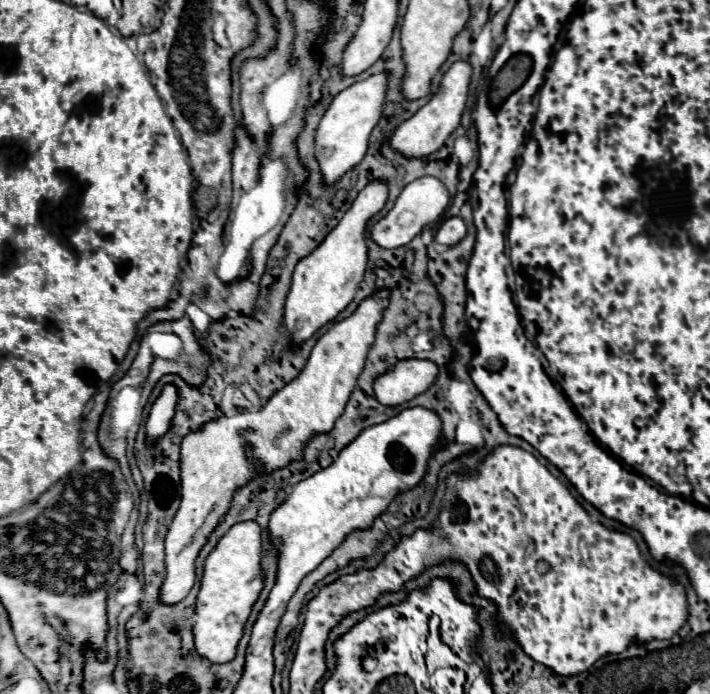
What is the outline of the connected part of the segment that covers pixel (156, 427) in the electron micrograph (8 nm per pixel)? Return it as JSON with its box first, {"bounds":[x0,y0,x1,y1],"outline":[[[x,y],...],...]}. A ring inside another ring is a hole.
{"bounds":[147,386,177,442],"outline":[[[165,386],[161,396],[155,400],[149,420],[147,420],[147,438],[149,442],[159,440],[171,424],[171,418],[175,414],[175,404],[177,404],[177,392],[173,386]]]}

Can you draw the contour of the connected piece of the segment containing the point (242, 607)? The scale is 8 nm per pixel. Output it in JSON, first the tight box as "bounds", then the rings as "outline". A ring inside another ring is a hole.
{"bounds":[193,520,265,664],"outline":[[[249,520],[235,524],[207,556],[193,626],[195,648],[203,658],[217,664],[231,662],[235,658],[237,644],[243,638],[245,622],[265,586],[261,554],[261,526]]]}

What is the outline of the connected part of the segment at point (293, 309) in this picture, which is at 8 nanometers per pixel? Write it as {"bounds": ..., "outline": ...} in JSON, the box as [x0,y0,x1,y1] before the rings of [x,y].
{"bounds":[285,180,389,344],"outline":[[[371,180],[363,192],[355,198],[351,208],[345,212],[343,220],[329,232],[329,236],[303,260],[297,262],[293,272],[293,284],[287,294],[285,304],[285,326],[293,334],[293,342],[301,344],[311,338],[323,324],[335,320],[335,316],[349,306],[353,300],[359,282],[363,280],[365,266],[367,266],[367,242],[365,242],[365,228],[367,220],[373,218],[387,202],[389,188],[385,180]]]}

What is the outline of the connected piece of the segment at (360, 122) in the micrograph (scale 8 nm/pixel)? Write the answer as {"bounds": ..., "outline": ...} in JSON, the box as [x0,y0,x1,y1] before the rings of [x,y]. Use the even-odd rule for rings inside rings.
{"bounds":[315,72,387,184],"outline":[[[387,72],[369,76],[367,80],[355,82],[343,92],[339,92],[323,114],[319,128],[315,132],[315,156],[323,172],[325,184],[335,184],[349,168],[357,166],[367,152],[369,134],[383,114],[383,100],[387,96]]]}

